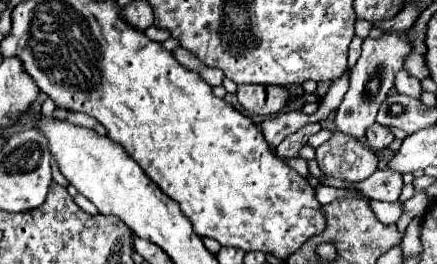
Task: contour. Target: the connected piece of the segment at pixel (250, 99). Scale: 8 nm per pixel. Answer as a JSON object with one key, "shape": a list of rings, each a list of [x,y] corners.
{"shape":[[[238,86],[238,102],[244,110],[250,114],[276,114],[282,110],[282,106],[288,102],[288,90],[286,88],[276,88],[276,86]]]}

